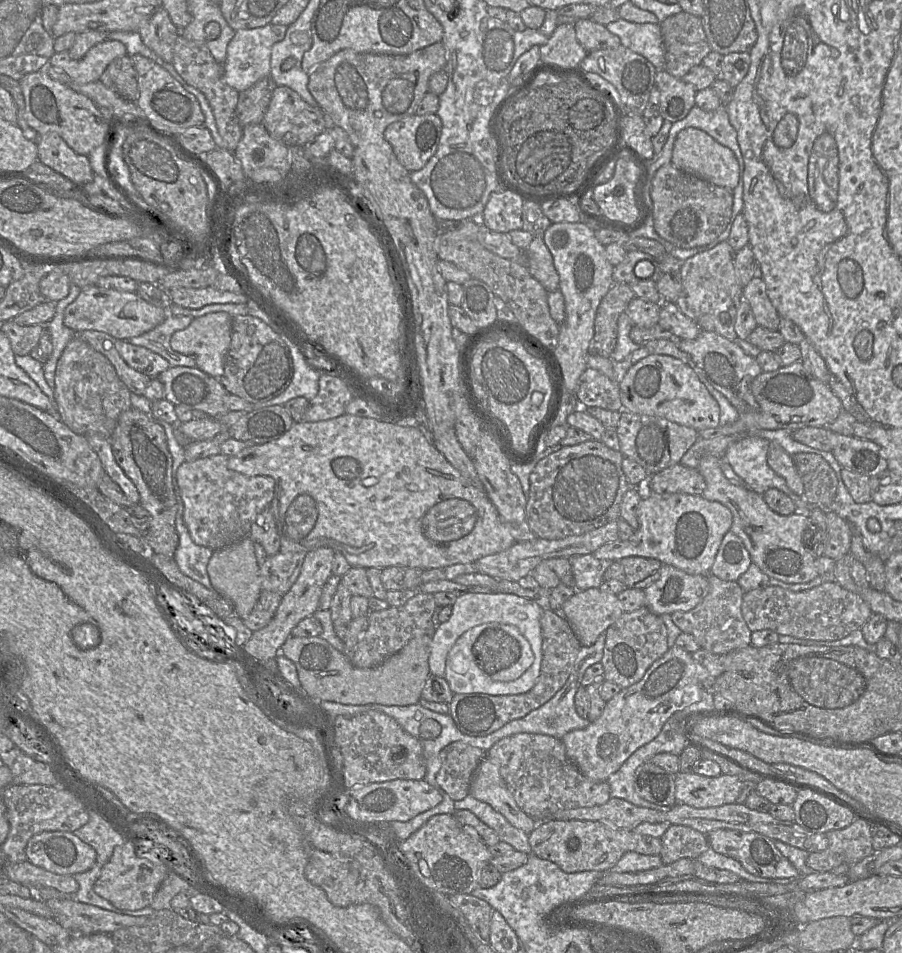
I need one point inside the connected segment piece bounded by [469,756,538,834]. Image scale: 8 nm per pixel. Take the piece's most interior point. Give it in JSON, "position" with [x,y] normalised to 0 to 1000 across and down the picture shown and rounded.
{"position":[540,824]}

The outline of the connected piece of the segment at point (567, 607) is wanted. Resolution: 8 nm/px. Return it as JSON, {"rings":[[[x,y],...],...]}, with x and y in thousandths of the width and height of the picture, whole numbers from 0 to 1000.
{"rings":[[[665,617],[639,622],[623,636],[623,644],[645,678],[655,678],[692,643],[684,624]]]}

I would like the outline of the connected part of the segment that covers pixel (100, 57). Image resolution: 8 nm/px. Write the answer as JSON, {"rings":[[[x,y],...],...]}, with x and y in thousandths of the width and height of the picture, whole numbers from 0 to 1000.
{"rings":[[[116,41],[101,49],[88,63],[78,60],[76,54],[61,55],[55,67],[72,75],[83,86],[95,88],[111,84],[118,70],[129,61],[141,57],[139,47],[130,42]]]}

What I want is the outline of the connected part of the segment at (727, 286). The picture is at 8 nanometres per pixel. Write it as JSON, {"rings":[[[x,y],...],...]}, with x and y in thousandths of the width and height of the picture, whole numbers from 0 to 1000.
{"rings":[[[806,253],[776,264],[757,275],[753,284],[757,303],[749,316],[754,326],[769,337],[777,346],[788,347],[809,358],[817,359],[815,336],[823,315],[824,302],[819,299],[814,281],[815,263]]]}

